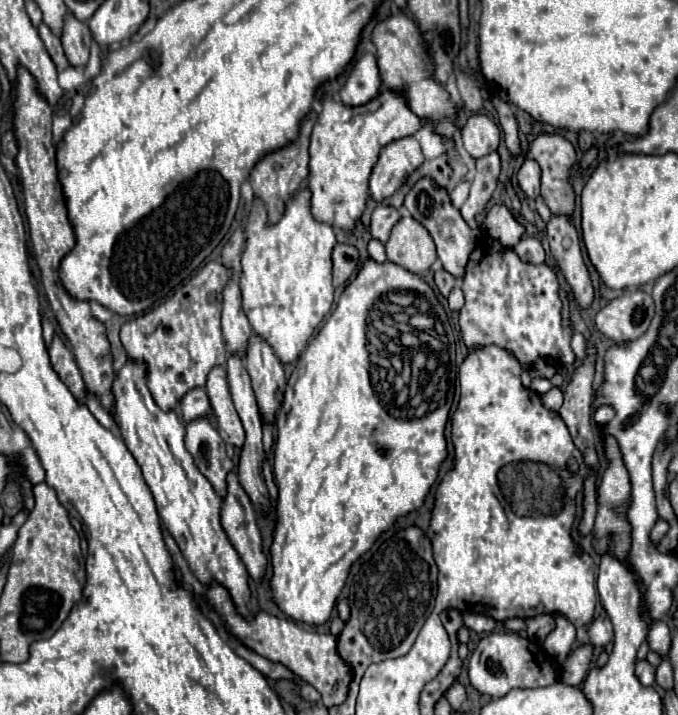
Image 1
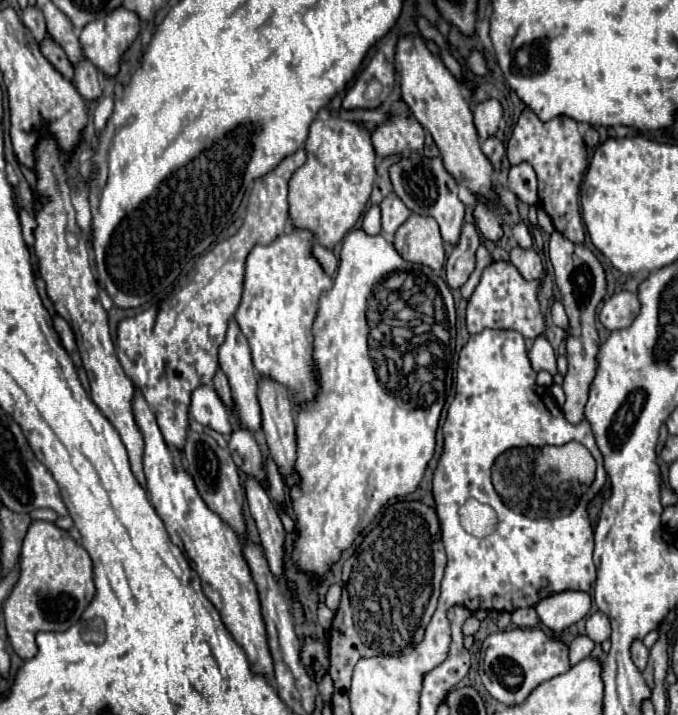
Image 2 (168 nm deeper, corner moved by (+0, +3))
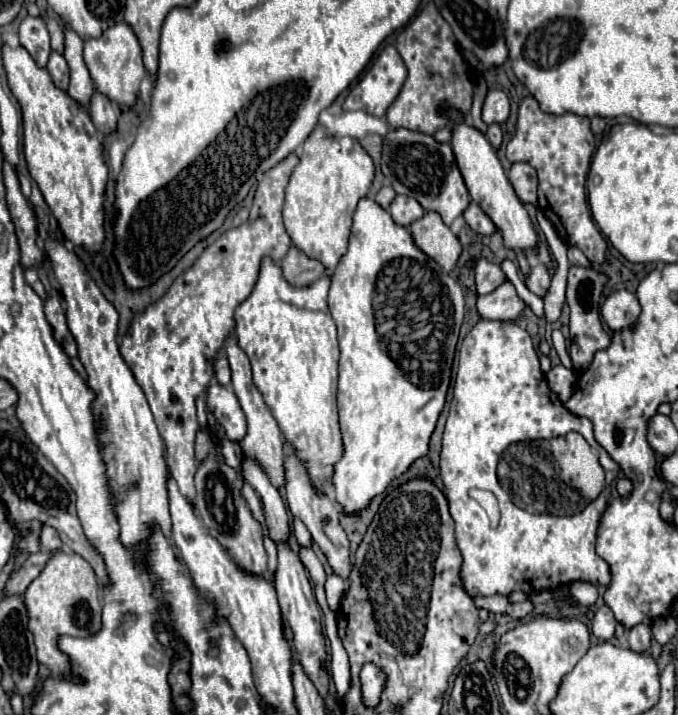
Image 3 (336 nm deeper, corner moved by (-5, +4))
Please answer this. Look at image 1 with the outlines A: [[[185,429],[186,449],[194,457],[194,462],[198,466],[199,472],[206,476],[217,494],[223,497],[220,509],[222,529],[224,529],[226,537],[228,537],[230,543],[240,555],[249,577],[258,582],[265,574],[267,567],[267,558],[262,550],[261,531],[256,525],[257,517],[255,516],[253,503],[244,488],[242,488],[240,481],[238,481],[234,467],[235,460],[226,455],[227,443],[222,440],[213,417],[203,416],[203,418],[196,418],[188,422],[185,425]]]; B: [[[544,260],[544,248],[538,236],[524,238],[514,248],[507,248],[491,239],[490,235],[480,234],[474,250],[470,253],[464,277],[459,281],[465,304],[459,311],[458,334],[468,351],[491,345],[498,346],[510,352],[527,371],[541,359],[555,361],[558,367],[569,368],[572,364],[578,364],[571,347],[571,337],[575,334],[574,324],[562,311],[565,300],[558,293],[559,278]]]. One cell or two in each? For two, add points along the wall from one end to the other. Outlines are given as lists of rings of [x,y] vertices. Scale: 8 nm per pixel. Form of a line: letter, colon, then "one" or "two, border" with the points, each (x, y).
A: two, border (234, 468), (225, 477), (226, 487), (223, 497)
B: two, border (513, 248), (523, 261), (543, 263)

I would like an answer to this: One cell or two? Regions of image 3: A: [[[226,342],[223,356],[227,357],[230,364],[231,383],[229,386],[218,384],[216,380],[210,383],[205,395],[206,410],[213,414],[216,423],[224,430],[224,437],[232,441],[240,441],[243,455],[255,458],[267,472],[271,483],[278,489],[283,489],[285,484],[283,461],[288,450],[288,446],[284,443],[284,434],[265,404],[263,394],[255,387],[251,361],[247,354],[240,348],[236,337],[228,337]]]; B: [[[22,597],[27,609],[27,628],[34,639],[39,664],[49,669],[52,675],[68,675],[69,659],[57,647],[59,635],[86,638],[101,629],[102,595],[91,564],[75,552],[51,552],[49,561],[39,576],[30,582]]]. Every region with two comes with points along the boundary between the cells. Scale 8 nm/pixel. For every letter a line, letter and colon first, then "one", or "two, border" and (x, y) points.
A: two, border (229, 385), (234, 392), (238, 406), (243, 412), (246, 421), (246, 432), (241, 440)
B: one

